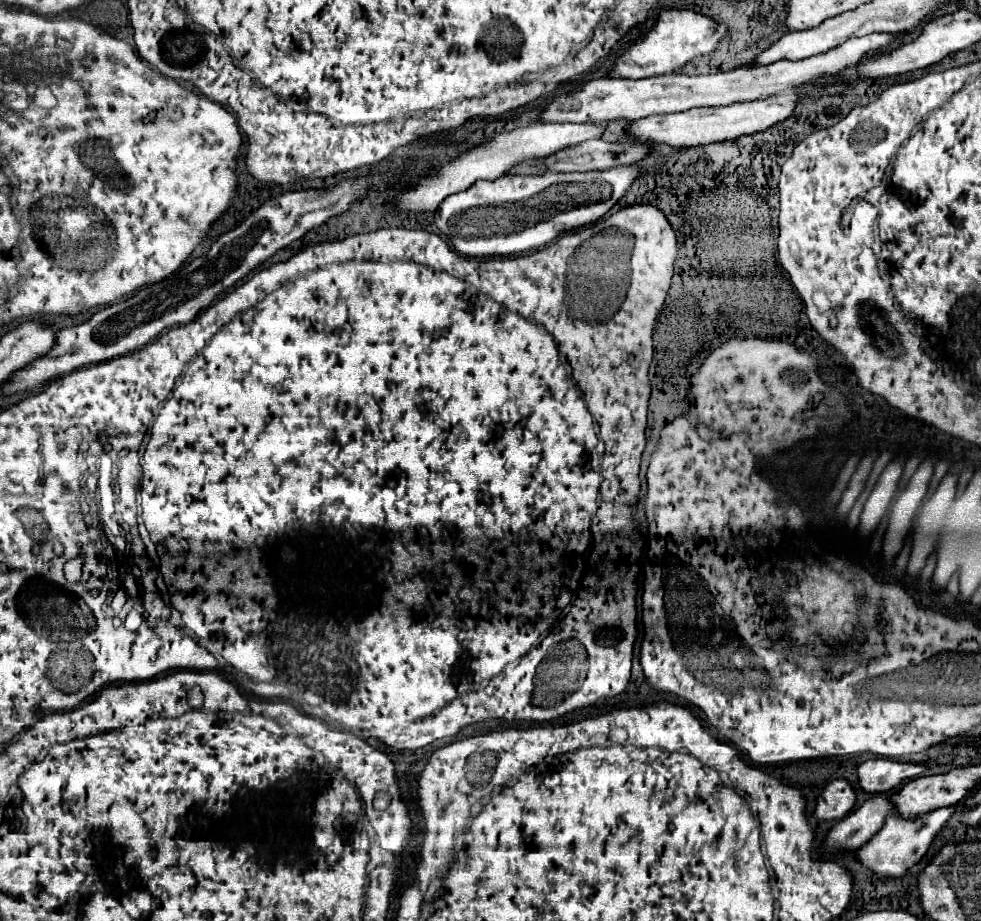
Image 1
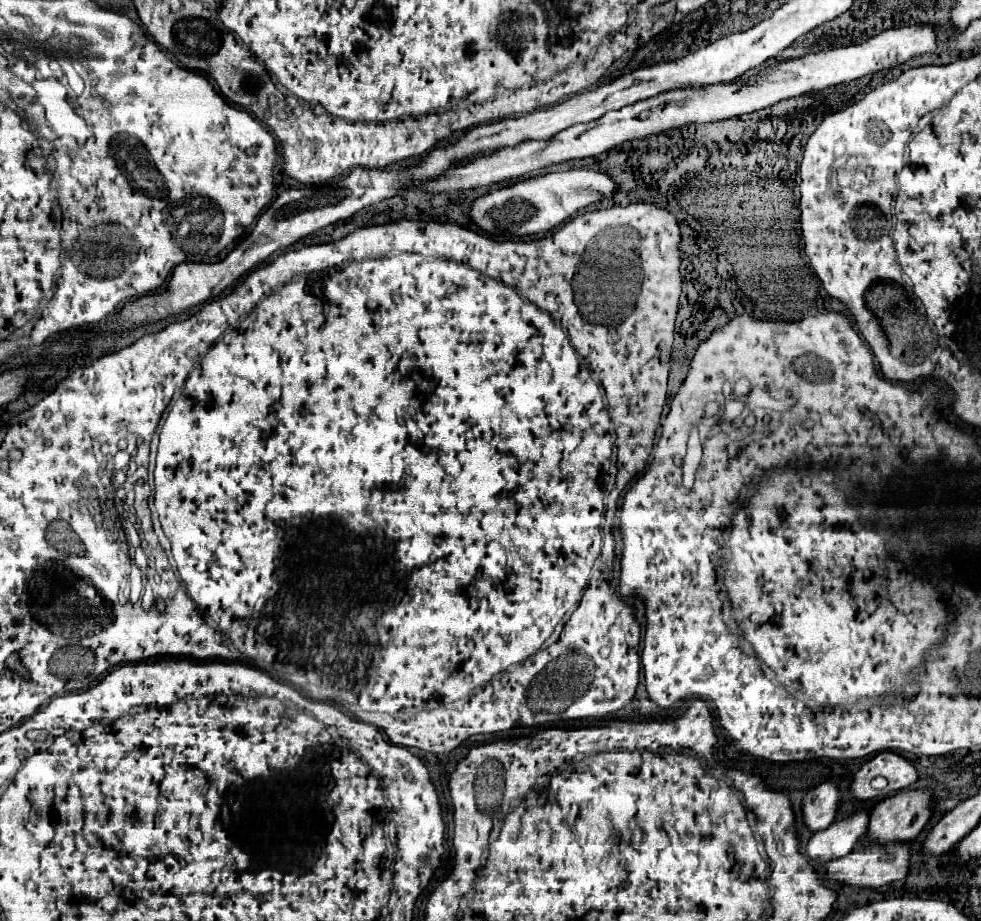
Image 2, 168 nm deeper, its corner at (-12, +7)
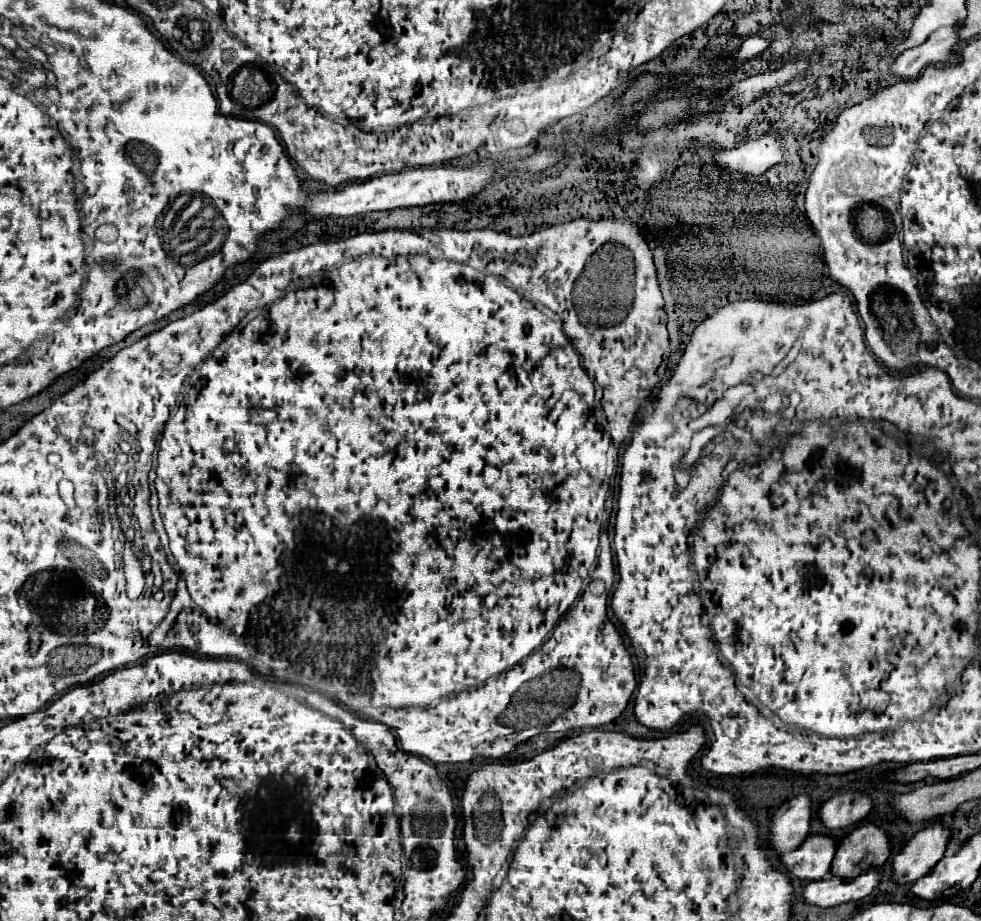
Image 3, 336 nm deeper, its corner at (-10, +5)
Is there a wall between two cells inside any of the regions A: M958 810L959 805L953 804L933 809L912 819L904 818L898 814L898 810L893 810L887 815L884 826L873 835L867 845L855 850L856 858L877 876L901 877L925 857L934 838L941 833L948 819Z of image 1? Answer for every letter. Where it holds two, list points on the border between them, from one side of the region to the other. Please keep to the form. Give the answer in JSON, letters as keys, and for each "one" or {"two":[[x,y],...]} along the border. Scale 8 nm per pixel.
{"A":"one"}

